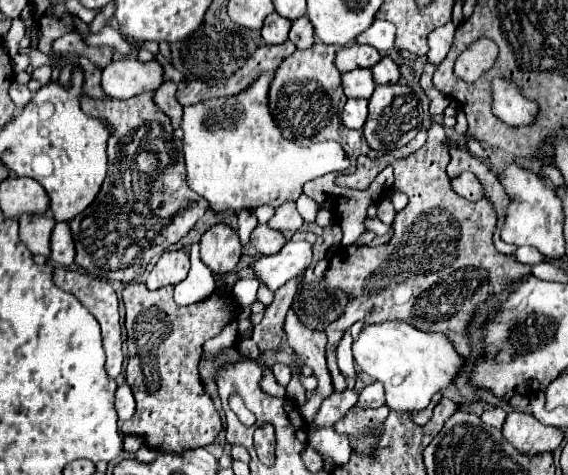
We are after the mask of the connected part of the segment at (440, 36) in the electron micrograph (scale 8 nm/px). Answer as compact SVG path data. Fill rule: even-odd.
M446 23L438 29L434 29L430 35L428 35L428 63L432 65L440 65L442 59L446 57L450 47L452 47L452 41L454 41L454 31L456 31L456 25L454 23Z

